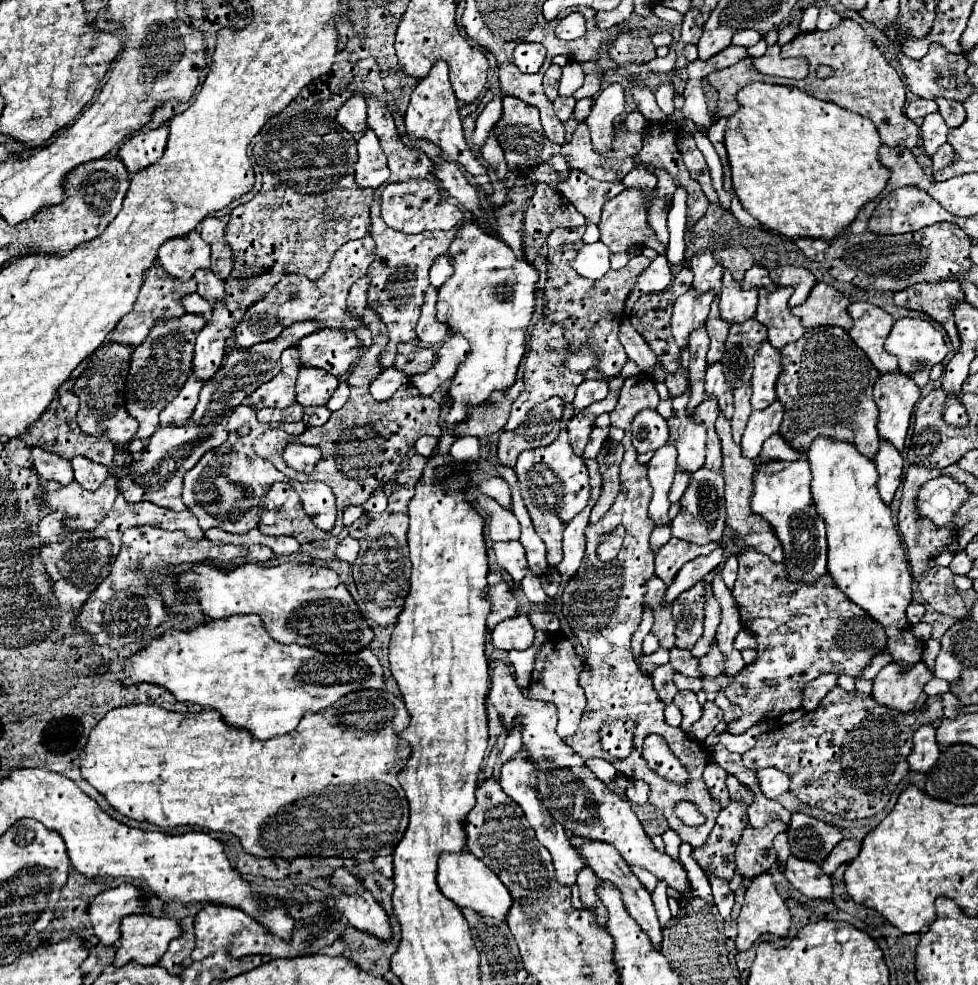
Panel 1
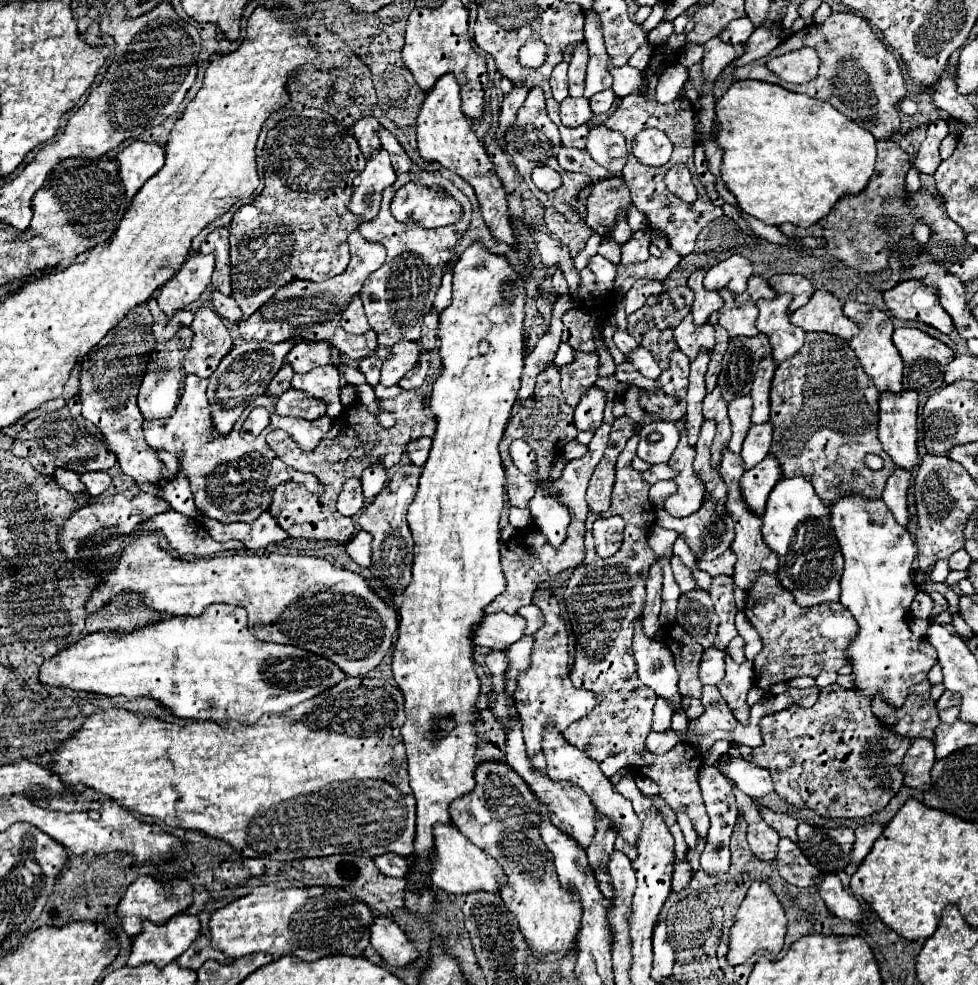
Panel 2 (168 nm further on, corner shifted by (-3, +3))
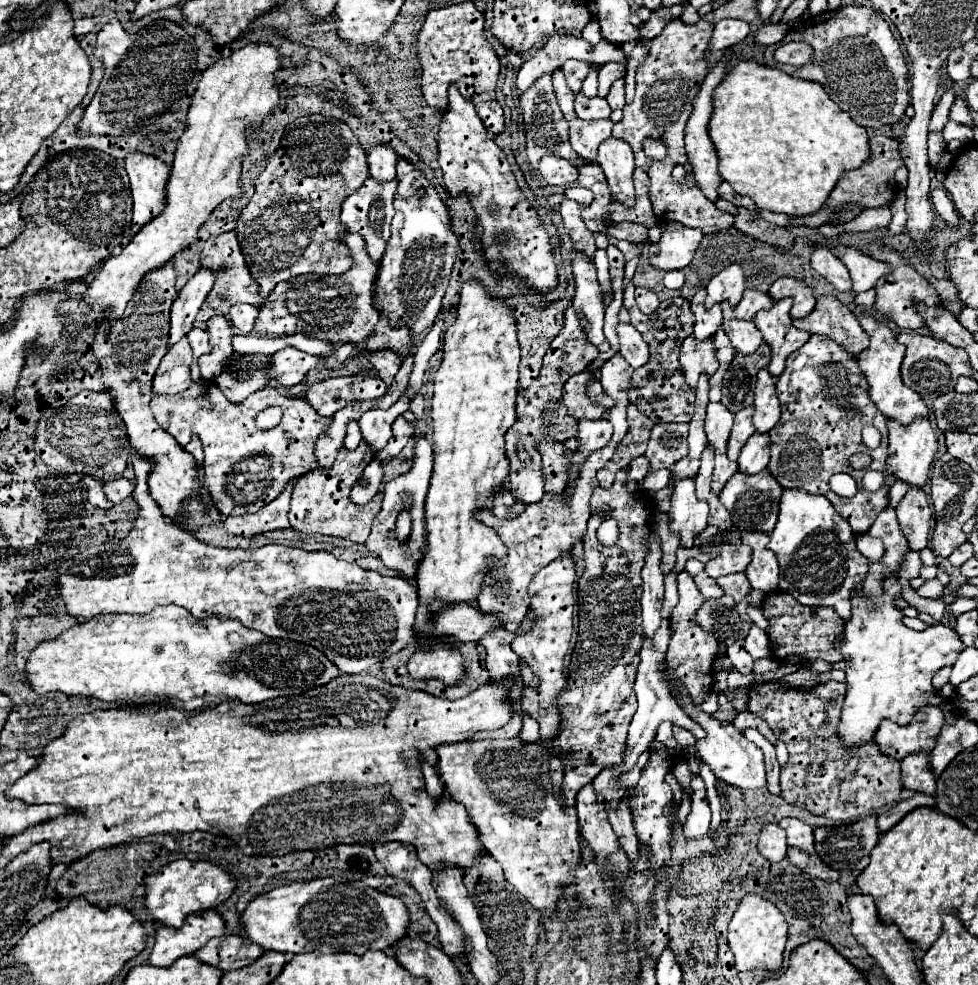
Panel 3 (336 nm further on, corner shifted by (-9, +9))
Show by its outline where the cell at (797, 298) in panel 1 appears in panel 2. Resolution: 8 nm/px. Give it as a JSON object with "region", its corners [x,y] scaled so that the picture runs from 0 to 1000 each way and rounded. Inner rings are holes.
{"region":[[[792,278],[786,282],[786,288],[792,296],[801,298],[801,296],[809,296],[811,298],[811,307],[809,307],[809,317],[813,317],[815,313],[823,311],[831,298],[831,288],[819,280],[819,278]]]}

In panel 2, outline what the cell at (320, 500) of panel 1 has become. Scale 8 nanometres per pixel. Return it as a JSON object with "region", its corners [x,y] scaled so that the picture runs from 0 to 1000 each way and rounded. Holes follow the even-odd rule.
{"region":[[[192,380],[181,418],[175,424],[154,426],[146,430],[148,447],[156,457],[171,457],[179,463],[185,463],[185,473],[191,479],[195,499],[199,506],[199,514],[206,522],[210,522],[212,526],[230,530],[230,532],[238,532],[238,530],[257,532],[265,526],[265,522],[269,522],[275,516],[281,493],[285,493],[287,489],[296,489],[296,487],[310,489],[314,497],[320,499],[322,504],[330,502],[330,491],[320,481],[310,481],[296,473],[289,473],[289,469],[273,453],[271,443],[279,435],[289,435],[311,459],[317,459],[322,456],[322,451],[326,451],[326,443],[334,441],[334,437],[338,435],[338,424],[334,420],[320,428],[314,428],[309,424],[287,424],[287,422],[283,424],[279,418],[281,414],[279,404],[265,402],[257,412],[251,414],[251,418],[242,426],[236,441],[220,443],[218,437],[214,435],[218,430],[216,430],[216,414],[211,402],[213,389],[212,384],[201,384],[197,380]],[[261,412],[273,414],[277,420],[277,428],[265,441],[265,445],[261,445],[259,449],[251,449],[248,445],[244,445],[244,437],[246,437],[248,426]]]}

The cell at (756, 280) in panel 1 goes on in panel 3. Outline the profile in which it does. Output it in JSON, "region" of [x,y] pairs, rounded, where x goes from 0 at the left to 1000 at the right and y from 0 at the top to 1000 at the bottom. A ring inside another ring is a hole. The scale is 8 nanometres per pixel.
{"region":[[[762,294],[758,307],[752,311],[752,321],[770,325],[776,315],[784,315],[788,311],[790,311],[790,305],[784,298],[776,294]]]}

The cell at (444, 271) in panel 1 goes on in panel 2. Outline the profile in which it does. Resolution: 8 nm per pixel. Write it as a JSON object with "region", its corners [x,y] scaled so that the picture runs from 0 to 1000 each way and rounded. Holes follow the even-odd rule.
{"region":[[[457,268],[455,270],[455,276],[453,276],[453,284],[451,284],[451,290],[449,290],[449,296],[447,296],[447,301],[445,301],[445,313],[447,313],[447,317],[451,317],[457,309],[459,309],[459,305],[461,305],[461,268]]]}

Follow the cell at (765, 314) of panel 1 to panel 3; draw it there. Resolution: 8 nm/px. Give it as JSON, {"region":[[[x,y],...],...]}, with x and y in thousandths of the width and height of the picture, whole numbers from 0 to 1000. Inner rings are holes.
{"region":[[[809,303],[797,305],[790,309],[788,315],[778,315],[772,321],[772,331],[780,339],[780,345],[788,353],[788,370],[784,376],[794,384],[803,376],[803,365],[809,357],[819,353],[829,339],[823,335],[815,335],[811,331],[811,325],[807,321],[809,315]]]}

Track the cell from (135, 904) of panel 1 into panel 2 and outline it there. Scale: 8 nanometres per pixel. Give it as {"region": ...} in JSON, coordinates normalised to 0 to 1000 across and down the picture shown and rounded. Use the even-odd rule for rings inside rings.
{"region":[[[142,889],[130,902],[130,906],[126,908],[126,912],[122,914],[118,928],[122,932],[122,938],[126,940],[126,946],[136,952],[140,946],[144,946],[144,936],[146,934],[154,934],[158,938],[161,936],[167,938],[169,934],[173,934],[173,930],[179,930],[179,928],[187,926],[195,918],[195,906],[197,906],[195,897],[185,895],[185,893],[181,893],[177,899],[167,899],[167,897],[163,899],[158,891],[154,891],[154,889]]]}

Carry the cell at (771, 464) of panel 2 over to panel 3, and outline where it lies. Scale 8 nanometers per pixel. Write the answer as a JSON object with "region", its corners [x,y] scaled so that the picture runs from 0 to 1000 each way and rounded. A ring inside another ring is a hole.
{"region":[[[780,477],[776,481],[749,481],[749,485],[743,489],[743,493],[737,497],[735,508],[739,514],[745,518],[749,534],[758,540],[762,538],[772,538],[772,540],[788,540],[794,530],[797,522],[797,510],[799,510],[801,495],[792,485],[786,481],[786,477]]]}

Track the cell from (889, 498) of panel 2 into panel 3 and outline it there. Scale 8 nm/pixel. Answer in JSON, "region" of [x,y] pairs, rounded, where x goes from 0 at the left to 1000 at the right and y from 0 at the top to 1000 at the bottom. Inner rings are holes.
{"region":[[[929,493],[927,506],[917,514],[917,528],[919,536],[927,546],[931,558],[940,560],[948,554],[948,544],[952,536],[952,516],[948,512],[948,504],[944,497],[936,497]]]}

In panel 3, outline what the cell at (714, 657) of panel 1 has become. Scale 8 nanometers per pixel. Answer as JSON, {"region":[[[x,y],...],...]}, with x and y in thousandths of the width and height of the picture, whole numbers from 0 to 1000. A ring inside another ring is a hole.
{"region":[[[760,581],[739,585],[739,587],[733,589],[733,593],[739,597],[741,603],[749,605],[752,611],[758,611],[758,609],[764,605],[764,601],[768,599],[768,595],[766,595],[766,591],[764,591],[764,585],[762,585]]]}

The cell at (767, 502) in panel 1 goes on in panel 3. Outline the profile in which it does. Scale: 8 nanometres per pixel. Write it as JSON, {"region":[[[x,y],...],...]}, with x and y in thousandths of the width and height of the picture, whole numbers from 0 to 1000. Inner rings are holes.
{"region":[[[803,497],[794,534],[784,556],[792,560],[799,583],[797,599],[809,603],[823,615],[850,615],[862,629],[870,627],[870,603],[880,601],[889,569],[872,552],[870,534],[854,522],[850,510],[821,497]]]}

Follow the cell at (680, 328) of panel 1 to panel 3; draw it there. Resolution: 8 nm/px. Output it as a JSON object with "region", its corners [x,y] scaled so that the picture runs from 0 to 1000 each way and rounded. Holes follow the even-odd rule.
{"region":[[[709,341],[700,343],[698,351],[696,351],[696,376],[698,376],[700,388],[709,396],[711,396],[717,380],[723,380],[727,384],[733,376],[729,343],[725,343],[723,347],[711,347]]]}

